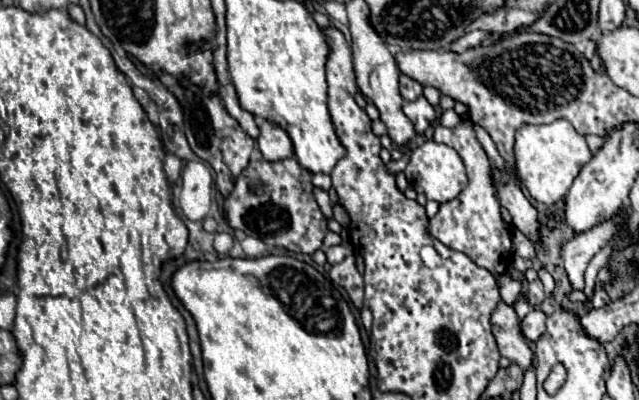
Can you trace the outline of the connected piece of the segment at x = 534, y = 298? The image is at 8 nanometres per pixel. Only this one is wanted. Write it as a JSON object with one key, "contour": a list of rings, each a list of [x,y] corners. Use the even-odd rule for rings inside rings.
{"contour":[[[539,278],[533,280],[533,282],[529,284],[529,288],[527,288],[527,296],[529,296],[529,304],[531,304],[531,306],[539,306],[539,304],[545,300],[543,284],[541,284]]]}

